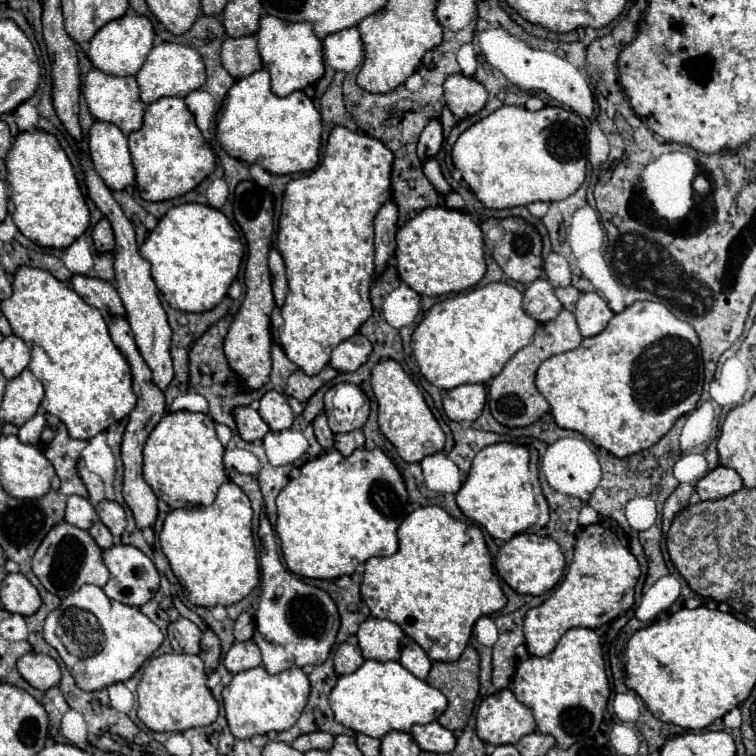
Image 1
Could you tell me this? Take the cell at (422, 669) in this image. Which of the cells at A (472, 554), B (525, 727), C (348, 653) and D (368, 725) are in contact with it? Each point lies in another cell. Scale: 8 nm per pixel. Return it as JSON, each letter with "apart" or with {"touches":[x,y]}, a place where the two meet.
{"A":{"touches":[421,647]},"B":"apart","C":"apart","D":{"touches":[410,672]}}

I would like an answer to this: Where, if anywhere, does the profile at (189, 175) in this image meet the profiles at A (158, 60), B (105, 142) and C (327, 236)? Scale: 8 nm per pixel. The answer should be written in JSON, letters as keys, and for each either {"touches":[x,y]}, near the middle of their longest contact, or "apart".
{"A":{"touches":[164,97]},"B":{"touches":[131,160]},"C":"apart"}

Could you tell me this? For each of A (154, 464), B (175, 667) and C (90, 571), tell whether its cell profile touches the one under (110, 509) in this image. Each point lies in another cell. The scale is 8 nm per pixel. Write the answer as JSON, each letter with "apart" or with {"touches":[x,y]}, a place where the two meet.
{"A":"apart","B":"apart","C":"apart"}

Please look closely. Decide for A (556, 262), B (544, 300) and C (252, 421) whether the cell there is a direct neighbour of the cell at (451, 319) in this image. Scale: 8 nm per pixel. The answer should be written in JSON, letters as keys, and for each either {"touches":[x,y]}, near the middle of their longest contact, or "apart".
{"A":"apart","B":{"touches":[526,311]},"C":"apart"}

